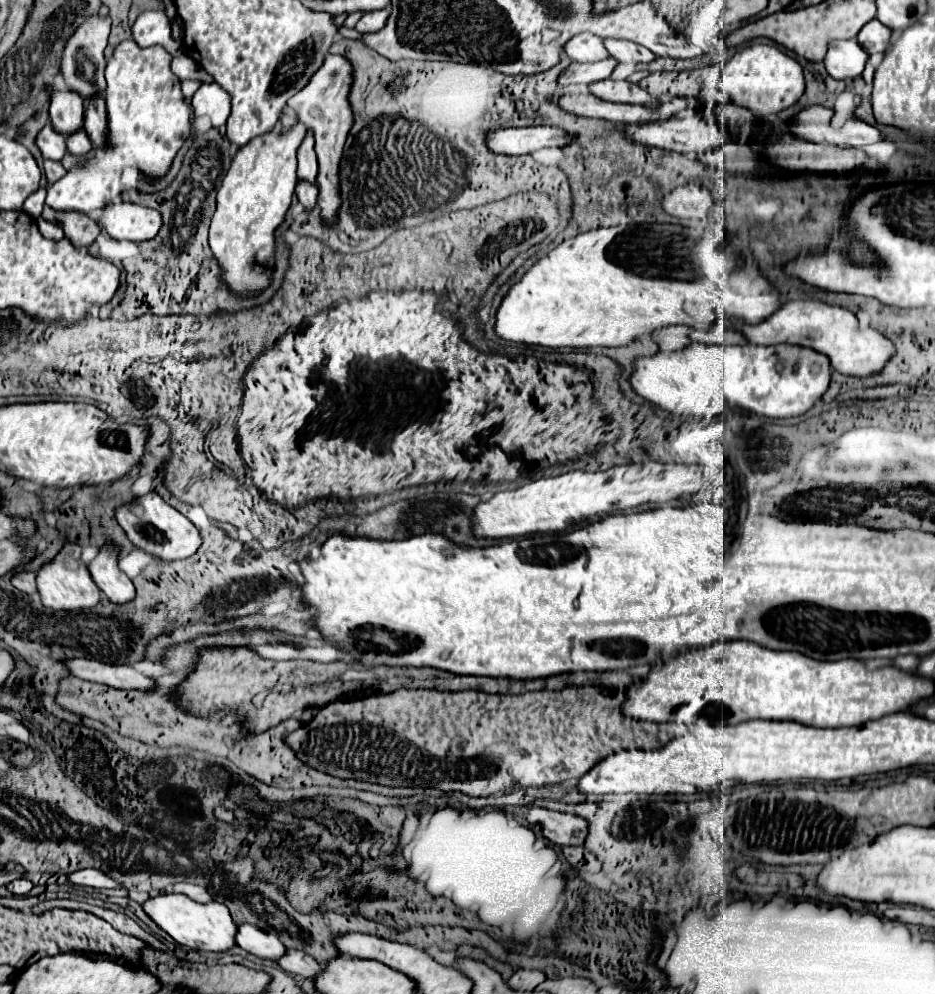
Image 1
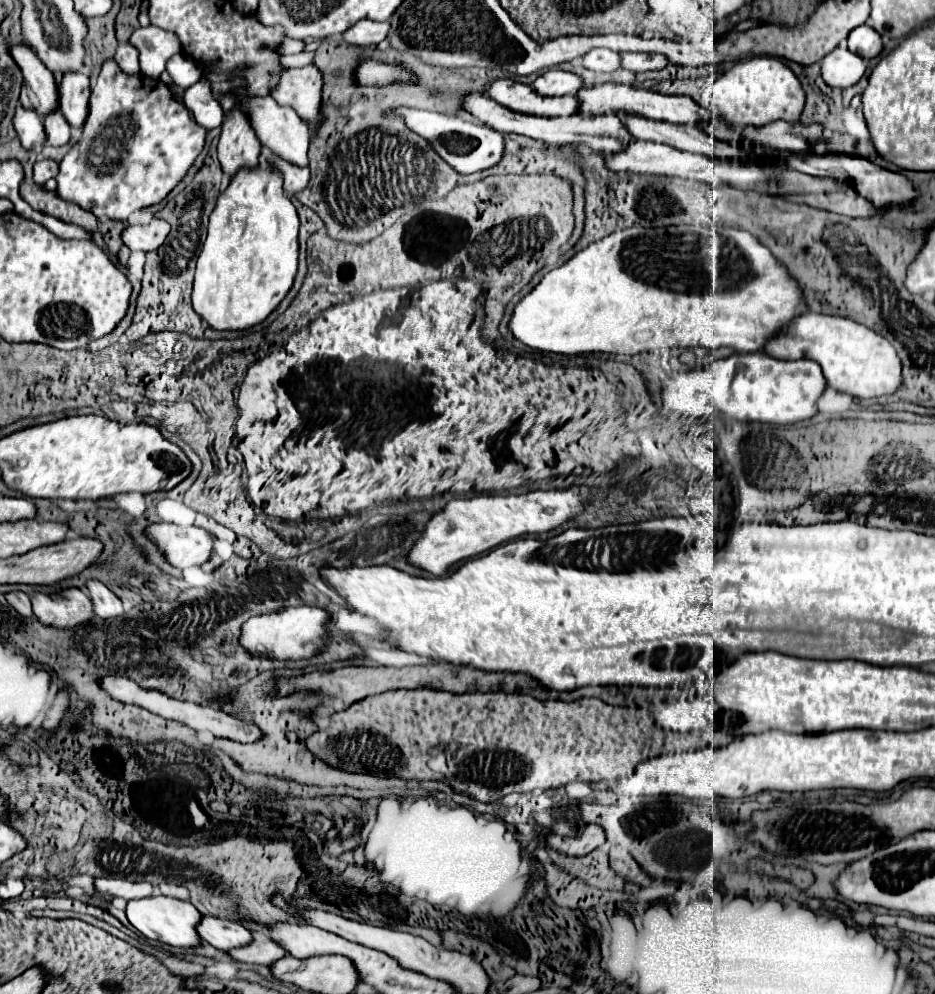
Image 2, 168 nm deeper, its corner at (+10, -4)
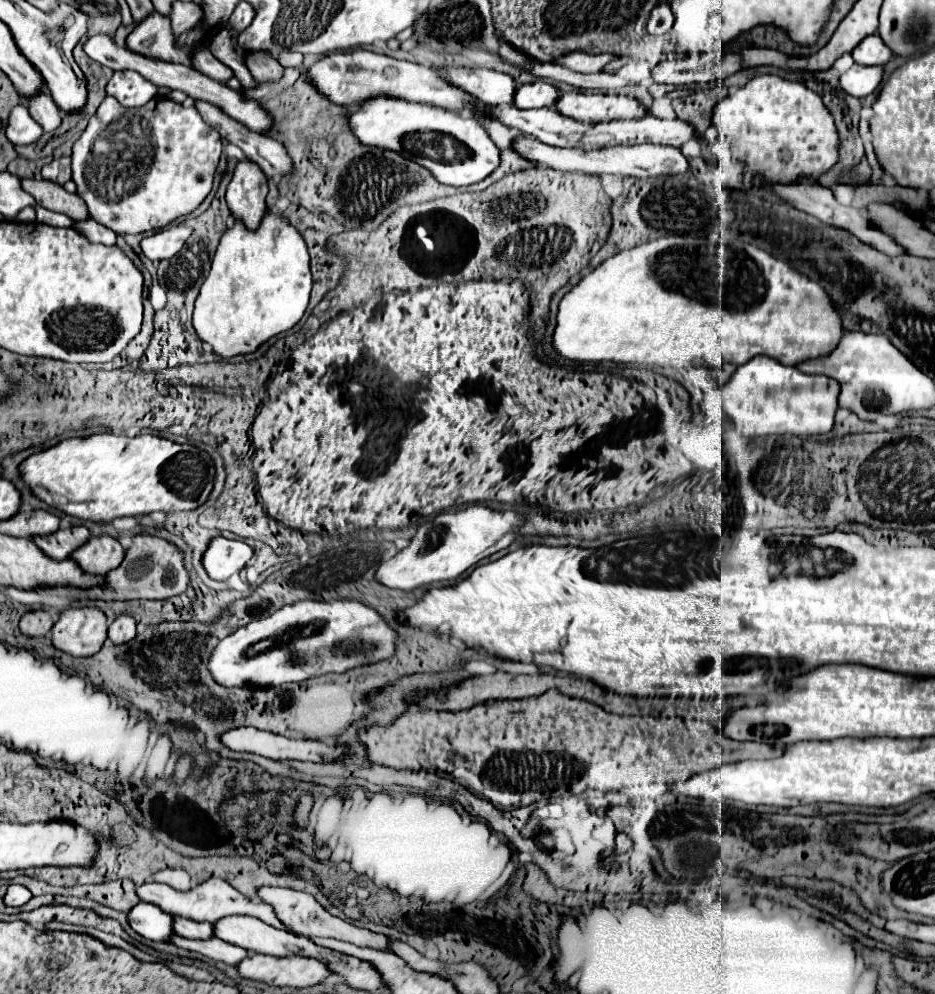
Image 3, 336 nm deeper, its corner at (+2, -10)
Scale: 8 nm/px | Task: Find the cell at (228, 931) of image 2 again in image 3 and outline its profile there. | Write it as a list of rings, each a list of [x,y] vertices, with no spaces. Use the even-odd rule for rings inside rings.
[[[174,916],[174,924],[176,924],[176,934],[184,938],[194,938],[194,940],[214,938],[214,928],[210,922],[196,922],[196,920],[188,920],[182,916]]]

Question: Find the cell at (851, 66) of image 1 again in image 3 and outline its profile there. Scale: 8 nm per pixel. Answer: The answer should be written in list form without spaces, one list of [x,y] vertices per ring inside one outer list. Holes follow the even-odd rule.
[[[854,64],[850,70],[840,74],[840,88],[856,98],[872,94],[882,82],[884,68],[882,66],[858,66]]]

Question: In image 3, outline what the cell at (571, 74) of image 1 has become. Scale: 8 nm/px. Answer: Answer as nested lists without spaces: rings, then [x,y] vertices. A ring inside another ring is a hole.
[[[542,80],[516,88],[516,108],[550,108],[556,106],[558,98],[560,90]]]

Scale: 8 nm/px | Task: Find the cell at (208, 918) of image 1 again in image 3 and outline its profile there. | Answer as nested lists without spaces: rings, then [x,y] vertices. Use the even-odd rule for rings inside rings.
[[[138,902],[132,912],[128,912],[128,922],[134,932],[154,942],[170,942],[174,932],[174,916],[160,910],[156,904]]]

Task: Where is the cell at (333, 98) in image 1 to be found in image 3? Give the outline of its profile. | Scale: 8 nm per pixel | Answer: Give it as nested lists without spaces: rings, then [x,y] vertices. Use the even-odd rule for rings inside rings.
[[[250,51],[245,57],[245,64],[252,76],[262,82],[280,80],[284,76],[284,68],[272,60],[272,55],[266,51]]]

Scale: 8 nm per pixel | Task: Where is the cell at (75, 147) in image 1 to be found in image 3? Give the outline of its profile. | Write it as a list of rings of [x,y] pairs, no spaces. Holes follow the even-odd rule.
[[[44,88],[40,96],[26,98],[26,106],[32,112],[32,118],[44,128],[44,132],[54,132],[62,124],[62,112],[50,98],[50,92]]]

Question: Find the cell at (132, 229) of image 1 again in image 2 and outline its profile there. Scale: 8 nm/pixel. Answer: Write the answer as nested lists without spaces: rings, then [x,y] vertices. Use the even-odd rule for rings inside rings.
[[[154,218],[150,224],[126,226],[122,232],[122,242],[130,250],[150,252],[150,250],[158,250],[164,244],[168,232],[170,232],[170,224],[166,220]]]

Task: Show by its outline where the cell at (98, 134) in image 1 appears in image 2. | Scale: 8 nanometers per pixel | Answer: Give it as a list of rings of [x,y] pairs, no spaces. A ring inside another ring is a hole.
[[[66,72],[58,80],[60,112],[72,126],[82,126],[88,116],[90,78],[84,72]]]

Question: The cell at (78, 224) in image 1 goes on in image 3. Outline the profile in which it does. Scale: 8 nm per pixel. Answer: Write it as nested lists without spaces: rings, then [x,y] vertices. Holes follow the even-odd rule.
[[[22,180],[22,188],[28,194],[34,196],[36,204],[40,204],[40,206],[52,210],[52,212],[66,214],[74,222],[90,218],[84,200],[78,194],[66,192],[56,182],[48,182],[48,180]]]

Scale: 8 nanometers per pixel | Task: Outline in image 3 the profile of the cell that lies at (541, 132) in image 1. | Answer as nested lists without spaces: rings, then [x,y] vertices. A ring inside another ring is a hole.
[[[384,96],[372,98],[362,106],[362,110],[358,110],[350,116],[350,126],[360,142],[364,142],[368,146],[398,150],[398,152],[402,152],[402,148],[404,148],[404,138],[410,134],[416,134],[416,132],[438,132],[438,134],[448,134],[448,136],[456,138],[470,152],[464,162],[436,162],[436,160],[422,158],[422,156],[410,158],[410,160],[416,160],[418,164],[426,166],[436,176],[436,180],[442,180],[442,184],[470,186],[474,182],[484,180],[488,174],[492,174],[500,166],[500,150],[476,118],[464,116],[464,114],[460,116],[456,112],[448,112],[442,108],[432,108],[430,104],[412,104],[406,100],[392,100],[392,98],[384,98]]]

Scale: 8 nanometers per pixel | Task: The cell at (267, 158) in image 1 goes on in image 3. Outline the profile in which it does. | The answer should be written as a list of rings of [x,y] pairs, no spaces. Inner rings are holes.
[[[266,210],[256,230],[236,220],[234,226],[222,234],[210,274],[198,294],[192,324],[198,336],[212,344],[218,356],[250,354],[262,342],[290,330],[302,318],[310,288],[310,256],[304,236],[288,218]]]

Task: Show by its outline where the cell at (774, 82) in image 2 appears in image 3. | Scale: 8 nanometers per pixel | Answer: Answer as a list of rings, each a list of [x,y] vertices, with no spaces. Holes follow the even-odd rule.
[[[776,74],[754,76],[746,86],[722,98],[714,108],[712,124],[716,130],[730,138],[732,154],[748,164],[754,174],[764,174],[770,182],[794,182],[800,174],[818,176],[832,168],[838,160],[838,132],[822,98],[800,82],[784,80]]]

